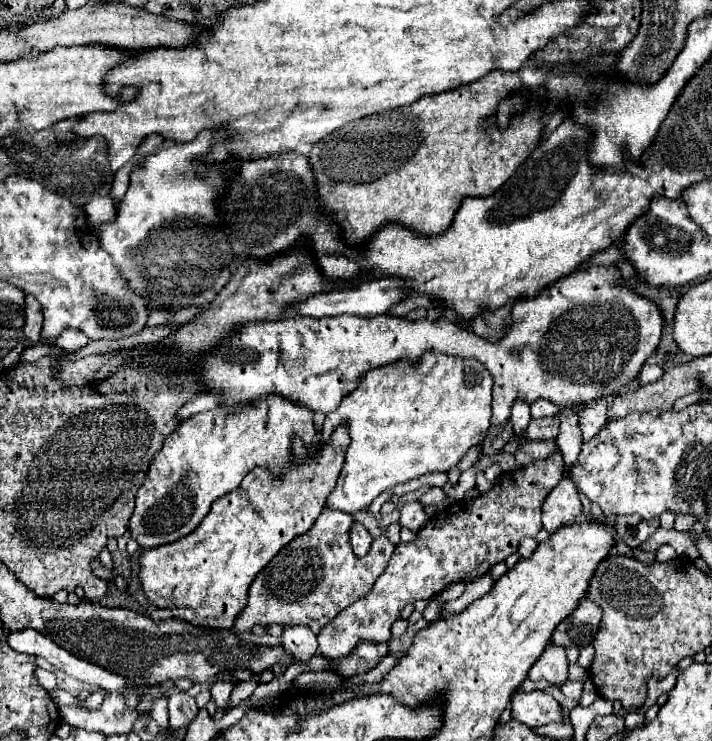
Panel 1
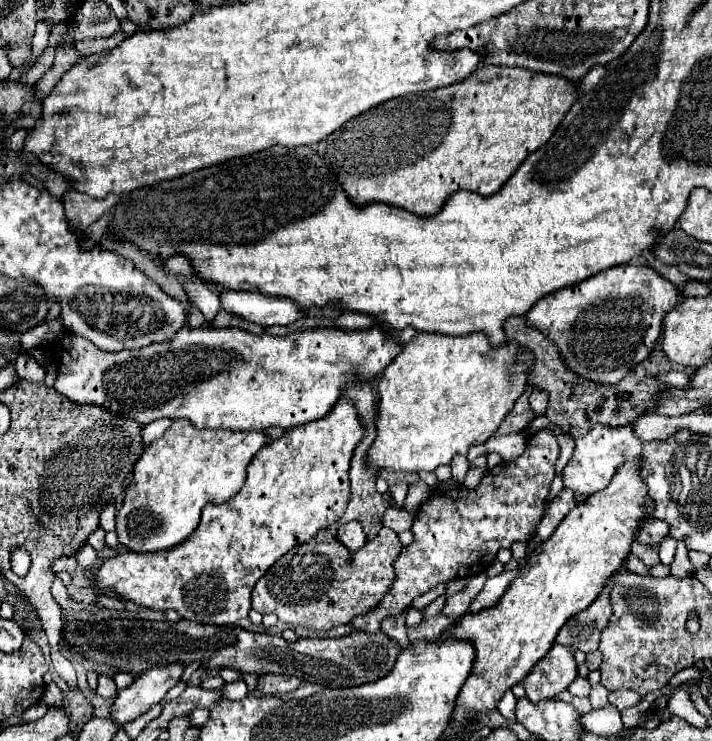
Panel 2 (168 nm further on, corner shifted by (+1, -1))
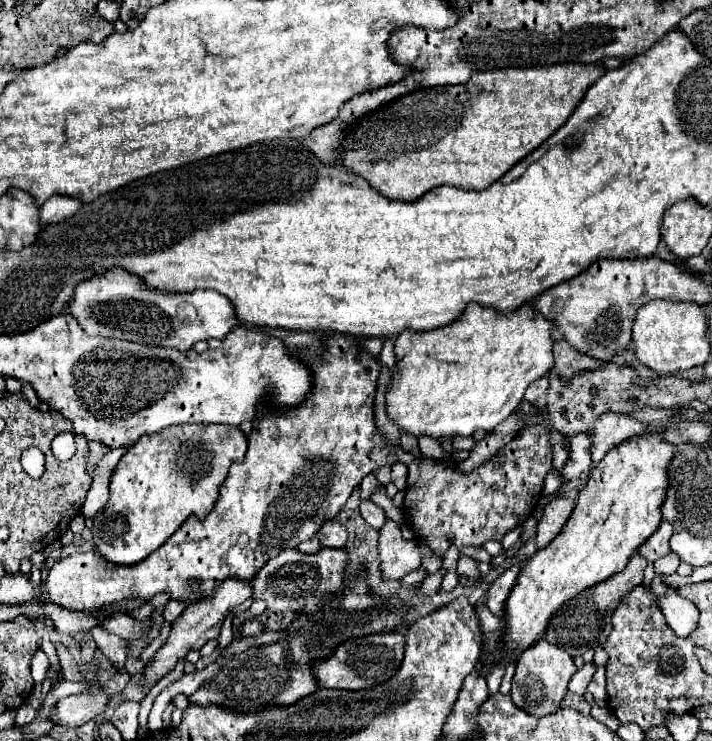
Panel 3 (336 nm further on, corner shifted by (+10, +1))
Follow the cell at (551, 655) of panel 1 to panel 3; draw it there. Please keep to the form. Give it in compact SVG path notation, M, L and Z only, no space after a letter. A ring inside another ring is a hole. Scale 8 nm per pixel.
M540 639L534 647L526 649L516 661L516 673L512 679L512 701L526 713L538 717L554 713L560 707L560 699L566 695L568 681L572 679L574 671L576 665L566 651L554 647L554 643L546 643L546 639Z

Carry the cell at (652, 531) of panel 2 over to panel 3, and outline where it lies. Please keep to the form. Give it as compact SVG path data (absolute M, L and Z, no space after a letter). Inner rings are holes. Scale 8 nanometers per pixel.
M662 521L660 527L638 547L638 553L646 555L648 561L656 561L656 559L668 555L670 553L670 545L668 545L670 535L672 535L672 525L668 521Z

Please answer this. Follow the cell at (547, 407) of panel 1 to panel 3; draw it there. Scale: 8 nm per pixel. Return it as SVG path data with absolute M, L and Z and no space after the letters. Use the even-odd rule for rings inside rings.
M546 377L536 379L536 381L526 389L524 401L528 401L528 403L538 403L538 401L546 395L546 389L548 389L548 379L546 379Z

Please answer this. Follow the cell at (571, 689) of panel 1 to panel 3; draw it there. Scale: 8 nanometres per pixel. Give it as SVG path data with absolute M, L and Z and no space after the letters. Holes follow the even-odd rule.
M586 663L582 669L578 669L578 671L574 673L574 677L570 679L568 689L570 689L572 693L584 695L584 693L586 693L586 687L588 687L588 683L590 683L590 679L592 679L592 675L594 675L594 663Z

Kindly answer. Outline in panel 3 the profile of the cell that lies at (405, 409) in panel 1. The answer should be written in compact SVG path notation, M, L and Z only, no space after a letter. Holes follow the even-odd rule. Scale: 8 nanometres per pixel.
M470 303L466 307L466 311L462 313L462 317L458 321L446 325L446 327L432 329L432 331L422 331L422 333L412 331L412 329L404 329L396 337L396 341L394 341L394 345L396 345L396 351L394 351L396 353L396 365L390 371L390 383L388 383L388 391L386 391L386 415L388 415L388 419L394 421L398 425L398 429L402 429L404 433L408 433L408 435L412 435L416 439L420 439L422 435L428 435L428 437L436 439L438 443L442 439L454 439L456 435L460 435L460 437L472 437L476 429L492 431L498 423L502 423L518 407L518 403L524 397L526 387L532 381L536 381L542 375L546 375L550 371L550 367L554 365L554 359L552 359L552 335L550 333L552 333L552 323L548 319L544 319L538 311L534 311L530 303L518 307L518 311L512 311L508 315L500 315L494 309L490 311L490 307L480 307L480 305Z

